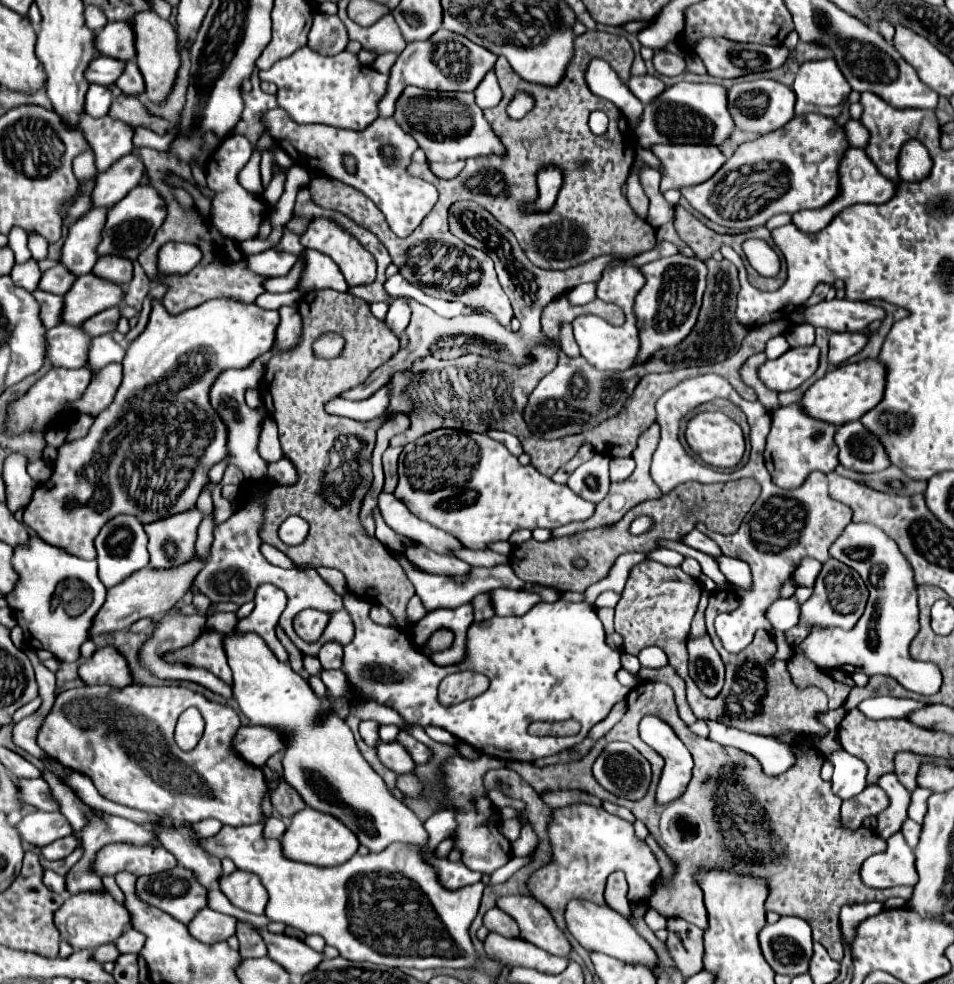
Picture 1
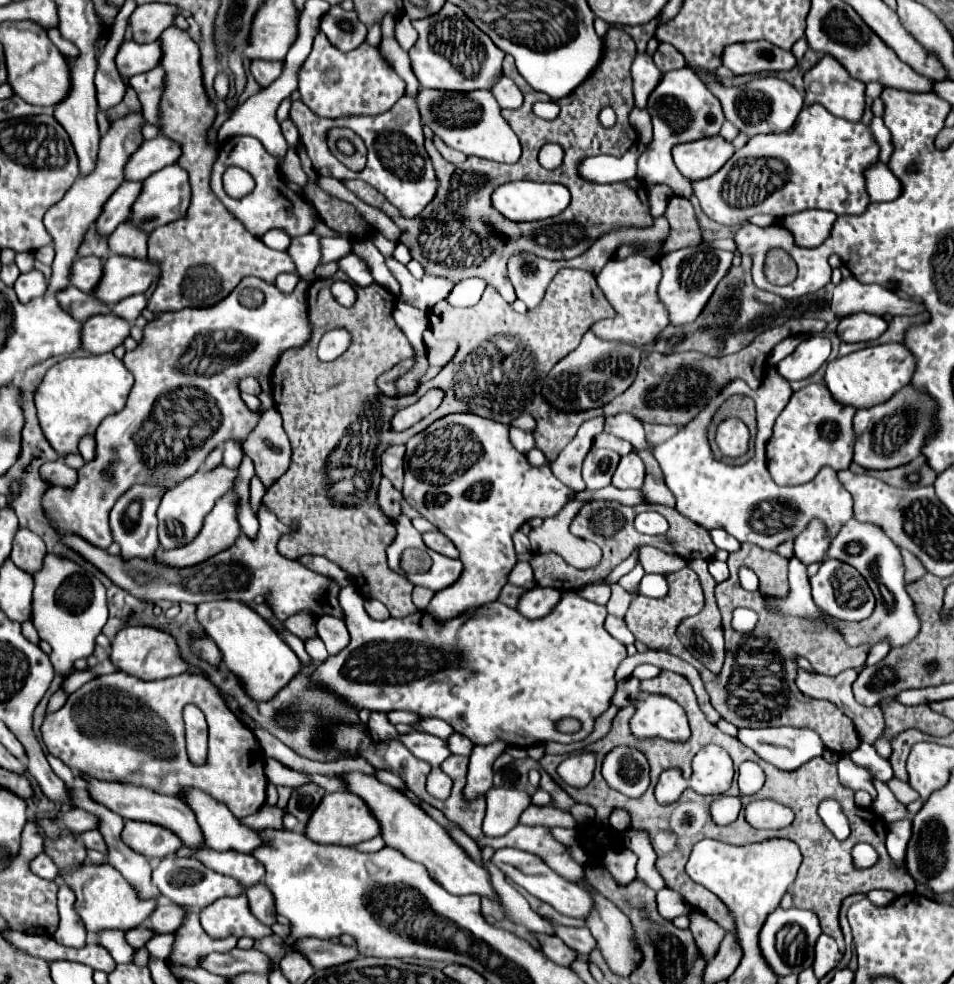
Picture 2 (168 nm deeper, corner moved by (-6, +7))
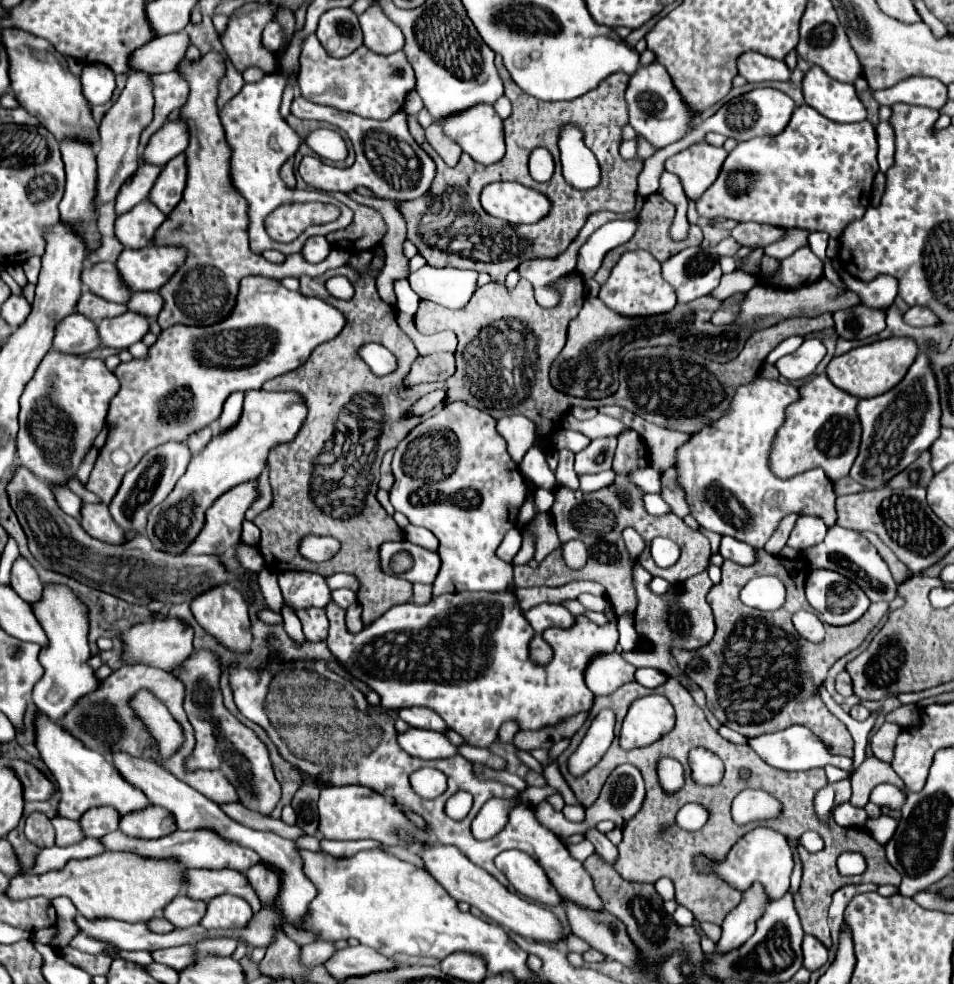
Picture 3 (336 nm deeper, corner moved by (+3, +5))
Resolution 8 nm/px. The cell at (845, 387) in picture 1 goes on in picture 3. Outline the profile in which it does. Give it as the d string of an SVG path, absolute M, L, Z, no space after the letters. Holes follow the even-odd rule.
M888 337L882 341L874 341L870 345L856 347L840 357L834 357L826 369L826 375L834 379L834 383L840 389L864 399L872 395L882 395L884 391L890 391L894 385L898 385L908 373L916 355L918 345L912 337Z

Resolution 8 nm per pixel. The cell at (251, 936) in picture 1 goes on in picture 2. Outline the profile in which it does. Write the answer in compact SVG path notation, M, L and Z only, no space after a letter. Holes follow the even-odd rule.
M261 885L261 887L251 887L251 891L247 891L247 899L249 899L249 909L251 913L261 921L261 923L275 923L275 907L273 907L273 895L271 891Z

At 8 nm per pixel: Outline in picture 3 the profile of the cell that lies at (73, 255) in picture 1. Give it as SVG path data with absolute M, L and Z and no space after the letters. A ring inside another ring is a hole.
M154 163L140 165L138 171L134 173L134 177L130 177L130 181L126 181L126 185L122 185L122 189L120 189L120 193L116 197L116 213L118 215L126 213L140 201L146 201L160 171L162 171L162 167L154 165Z

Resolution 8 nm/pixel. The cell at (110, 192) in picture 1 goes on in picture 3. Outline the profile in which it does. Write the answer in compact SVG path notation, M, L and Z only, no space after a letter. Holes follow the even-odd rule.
M184 119L168 121L158 133L154 133L150 143L142 151L142 161L166 165L178 153L186 151L188 139L190 139L190 131Z

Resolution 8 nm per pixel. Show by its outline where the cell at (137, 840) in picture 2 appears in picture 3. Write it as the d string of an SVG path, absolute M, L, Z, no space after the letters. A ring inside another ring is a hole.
M148 805L140 811L132 811L120 819L120 829L130 837L154 839L164 837L166 833L174 833L176 821L174 815L158 805Z

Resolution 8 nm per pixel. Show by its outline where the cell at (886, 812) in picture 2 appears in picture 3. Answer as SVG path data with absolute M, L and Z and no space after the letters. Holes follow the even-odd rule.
M831 765L824 767L827 779L829 783L840 781L843 779L850 779L850 773L848 771L841 770Z

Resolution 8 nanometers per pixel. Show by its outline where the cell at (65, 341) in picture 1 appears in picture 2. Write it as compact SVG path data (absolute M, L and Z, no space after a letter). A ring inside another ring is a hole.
M93 315L91 319L83 321L81 349L93 355L109 353L123 343L123 339L129 335L129 327L131 325L117 315Z

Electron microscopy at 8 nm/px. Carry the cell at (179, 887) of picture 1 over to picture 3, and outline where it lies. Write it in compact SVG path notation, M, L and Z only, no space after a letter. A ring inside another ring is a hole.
M186 869L186 889L184 895L194 897L194 899L202 899L202 901L210 901L218 895L238 895L244 897L254 913L258 913L260 907L260 899L256 895L256 891L252 889L248 877L240 871L234 869Z

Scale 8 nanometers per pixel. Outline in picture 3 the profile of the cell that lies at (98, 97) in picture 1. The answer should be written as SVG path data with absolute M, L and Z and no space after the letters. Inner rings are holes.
M88 63L82 67L82 89L84 97L88 99L90 105L102 105L110 101L112 91L116 87L114 83L114 73L102 63Z

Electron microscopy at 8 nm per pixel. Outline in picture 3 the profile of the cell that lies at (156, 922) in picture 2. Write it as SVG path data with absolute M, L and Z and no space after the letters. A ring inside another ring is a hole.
M178 895L178 897L174 897L174 901L170 901L168 907L164 909L164 917L166 917L168 921L174 921L174 925L176 925L178 929L192 927L192 925L198 925L200 919L204 917L206 905L208 905L206 901L196 901L196 899Z

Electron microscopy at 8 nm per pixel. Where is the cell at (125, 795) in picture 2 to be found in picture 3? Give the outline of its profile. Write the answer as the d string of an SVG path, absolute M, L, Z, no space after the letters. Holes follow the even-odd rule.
M38 711L34 717L34 727L36 727L36 749L40 751L42 761L54 775L58 783L58 791L62 793L58 803L58 815L68 819L80 819L88 809L104 807L104 805L116 807L120 815L126 815L134 809L144 809L150 803L142 791L122 781L122 775L114 769L114 765L110 765L108 755L88 749L80 739L68 733L60 723L50 721L48 715Z

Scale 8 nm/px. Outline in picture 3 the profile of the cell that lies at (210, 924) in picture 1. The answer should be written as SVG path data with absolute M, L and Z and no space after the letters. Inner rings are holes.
M218 895L208 903L208 911L200 921L206 929L232 929L250 921L252 907L236 895Z

